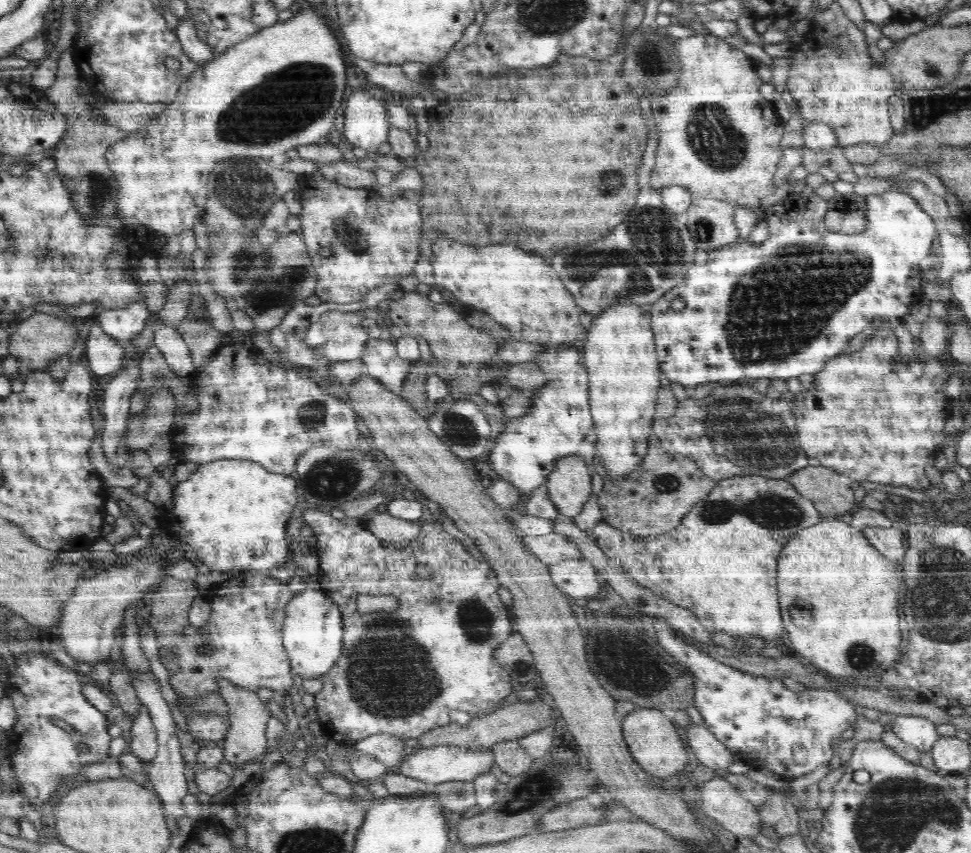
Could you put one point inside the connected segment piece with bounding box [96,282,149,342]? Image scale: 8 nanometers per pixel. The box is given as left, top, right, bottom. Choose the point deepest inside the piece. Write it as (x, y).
(123, 324)

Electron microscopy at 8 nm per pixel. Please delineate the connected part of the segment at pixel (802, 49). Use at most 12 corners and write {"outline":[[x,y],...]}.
{"outline":[[838,1],[791,45],[786,93],[837,145],[886,144],[900,92]]}

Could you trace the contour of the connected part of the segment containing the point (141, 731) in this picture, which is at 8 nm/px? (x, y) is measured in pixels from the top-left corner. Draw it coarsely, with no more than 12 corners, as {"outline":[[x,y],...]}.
{"outline":[[142,704],[133,722],[130,752],[145,762],[158,751],[152,717]]}

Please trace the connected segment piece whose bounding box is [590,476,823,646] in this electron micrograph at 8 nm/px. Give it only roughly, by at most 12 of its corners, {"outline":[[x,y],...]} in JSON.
{"outline":[[790,480],[717,481],[681,523],[591,531],[709,630],[783,646],[776,562],[823,519]]}

